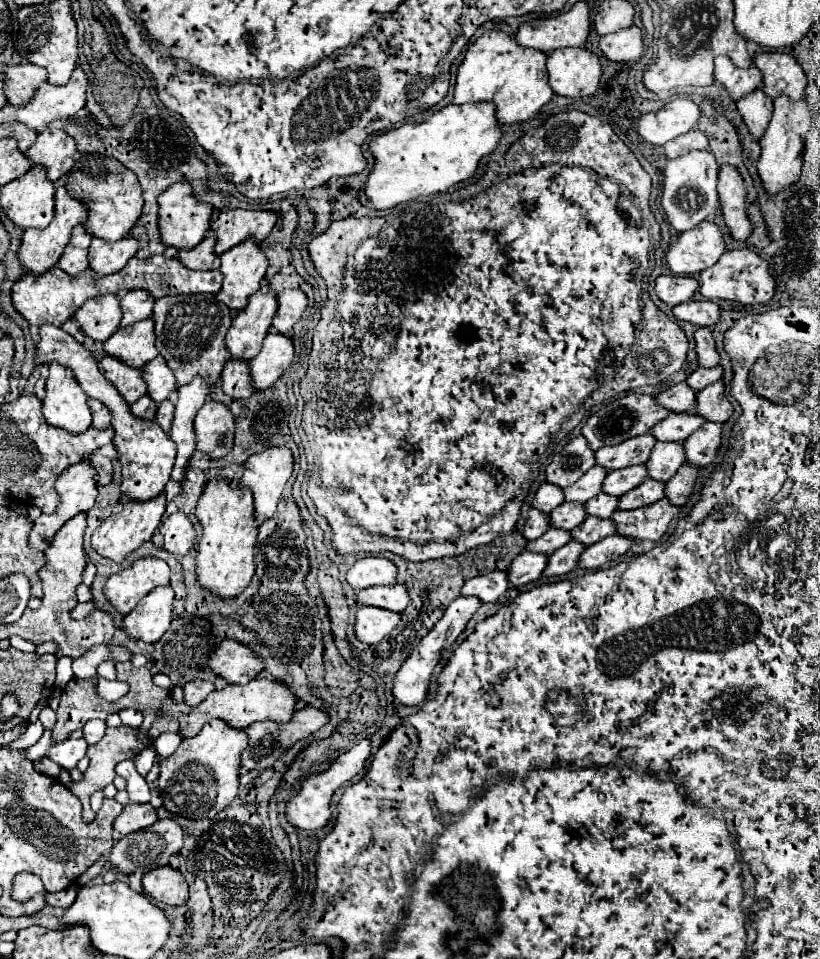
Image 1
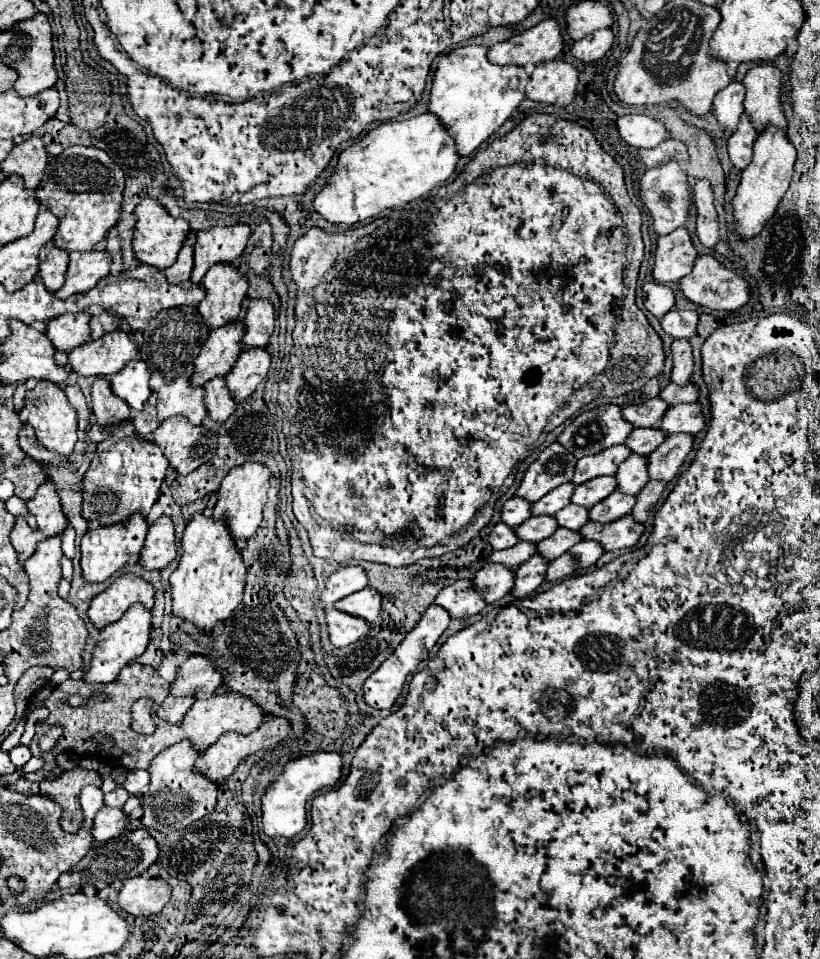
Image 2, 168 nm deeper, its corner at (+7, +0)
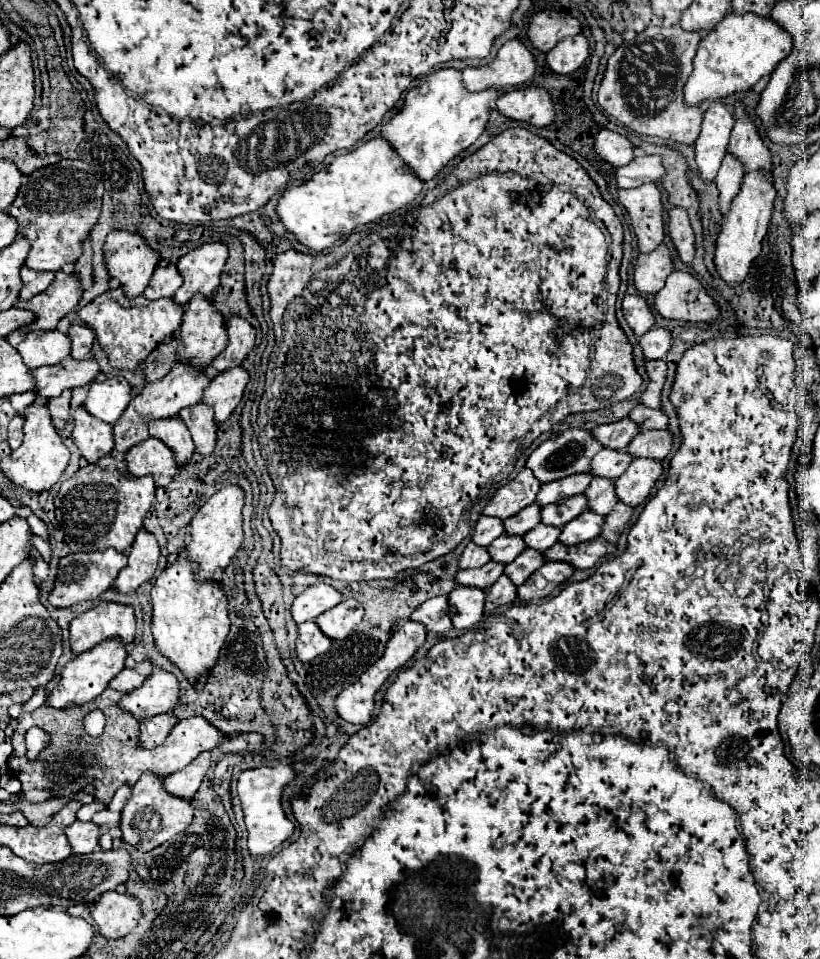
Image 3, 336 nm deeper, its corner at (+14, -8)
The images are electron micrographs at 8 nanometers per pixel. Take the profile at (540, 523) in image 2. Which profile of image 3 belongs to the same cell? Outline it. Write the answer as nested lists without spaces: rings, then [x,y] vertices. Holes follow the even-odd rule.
[[[498,536],[490,546],[488,546],[488,554],[490,554],[490,560],[494,562],[502,562],[502,564],[508,564],[512,562],[520,552],[522,552],[522,538],[516,538],[516,536]]]

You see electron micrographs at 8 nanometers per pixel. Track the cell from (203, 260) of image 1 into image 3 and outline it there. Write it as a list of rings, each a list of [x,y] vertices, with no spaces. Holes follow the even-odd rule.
[[[162,264],[156,268],[150,284],[146,286],[146,296],[148,300],[160,300],[160,298],[170,298],[178,288],[182,286],[182,276],[172,264]]]

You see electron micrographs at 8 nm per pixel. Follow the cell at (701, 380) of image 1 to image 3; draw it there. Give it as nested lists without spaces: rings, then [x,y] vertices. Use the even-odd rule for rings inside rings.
[[[636,404],[630,410],[628,418],[632,422],[636,422],[640,426],[640,430],[662,430],[668,424],[668,418],[664,412],[652,410],[652,408],[642,408],[642,404]]]

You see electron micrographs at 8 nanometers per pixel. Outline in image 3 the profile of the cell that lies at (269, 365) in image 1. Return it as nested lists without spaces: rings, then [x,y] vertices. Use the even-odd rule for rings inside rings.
[[[240,366],[220,372],[210,380],[200,402],[214,408],[214,422],[220,424],[232,414],[232,410],[242,400],[246,384],[248,384],[248,372]]]

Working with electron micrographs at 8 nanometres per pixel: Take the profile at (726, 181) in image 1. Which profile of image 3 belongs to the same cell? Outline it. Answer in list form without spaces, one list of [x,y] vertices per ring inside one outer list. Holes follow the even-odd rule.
[[[672,208],[668,212],[668,232],[672,238],[672,244],[684,264],[690,264],[694,258],[694,230],[690,226],[688,214],[684,208]]]

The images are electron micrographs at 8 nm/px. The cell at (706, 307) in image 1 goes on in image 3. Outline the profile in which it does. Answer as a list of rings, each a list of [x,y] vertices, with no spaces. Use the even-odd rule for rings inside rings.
[[[652,328],[644,336],[640,336],[640,346],[646,360],[664,360],[670,344],[670,332],[664,328]]]

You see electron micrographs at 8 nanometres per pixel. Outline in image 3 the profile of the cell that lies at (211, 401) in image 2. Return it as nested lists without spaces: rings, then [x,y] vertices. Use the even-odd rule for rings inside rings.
[[[198,402],[190,408],[182,408],[182,412],[178,412],[178,418],[188,426],[196,452],[202,456],[210,456],[216,446],[214,412],[210,412],[210,408],[206,408],[206,404]]]

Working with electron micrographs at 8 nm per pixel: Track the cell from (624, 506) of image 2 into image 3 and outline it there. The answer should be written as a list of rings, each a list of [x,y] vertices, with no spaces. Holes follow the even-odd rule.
[[[586,510],[562,528],[562,532],[558,536],[558,542],[566,544],[566,546],[574,546],[574,544],[580,544],[580,542],[594,540],[600,534],[602,522],[604,522],[602,516],[594,516],[590,510]]]

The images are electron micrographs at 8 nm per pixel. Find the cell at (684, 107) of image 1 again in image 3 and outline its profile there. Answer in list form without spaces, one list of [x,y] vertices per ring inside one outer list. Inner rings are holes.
[[[604,128],[594,138],[594,150],[604,162],[616,168],[628,164],[634,158],[634,146],[630,144],[630,140],[624,138],[622,134],[616,134]]]

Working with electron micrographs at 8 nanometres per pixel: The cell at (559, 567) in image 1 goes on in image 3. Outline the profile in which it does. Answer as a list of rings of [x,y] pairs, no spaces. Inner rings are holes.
[[[500,576],[486,592],[486,602],[484,602],[484,612],[494,612],[500,606],[506,606],[516,600],[516,586],[506,580],[506,576]]]

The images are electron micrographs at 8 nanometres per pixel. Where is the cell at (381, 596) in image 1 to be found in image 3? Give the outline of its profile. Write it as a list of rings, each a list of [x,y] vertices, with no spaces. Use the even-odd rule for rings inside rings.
[[[348,598],[348,600],[342,600],[338,606],[326,610],[314,622],[328,638],[344,640],[358,628],[358,624],[362,622],[362,616],[364,616],[364,608],[356,600]]]

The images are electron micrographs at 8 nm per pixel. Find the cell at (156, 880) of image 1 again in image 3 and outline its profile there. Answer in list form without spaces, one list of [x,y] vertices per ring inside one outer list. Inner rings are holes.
[[[106,892],[94,902],[92,920],[98,926],[100,936],[116,940],[126,936],[140,920],[142,910],[136,898],[120,892]]]

